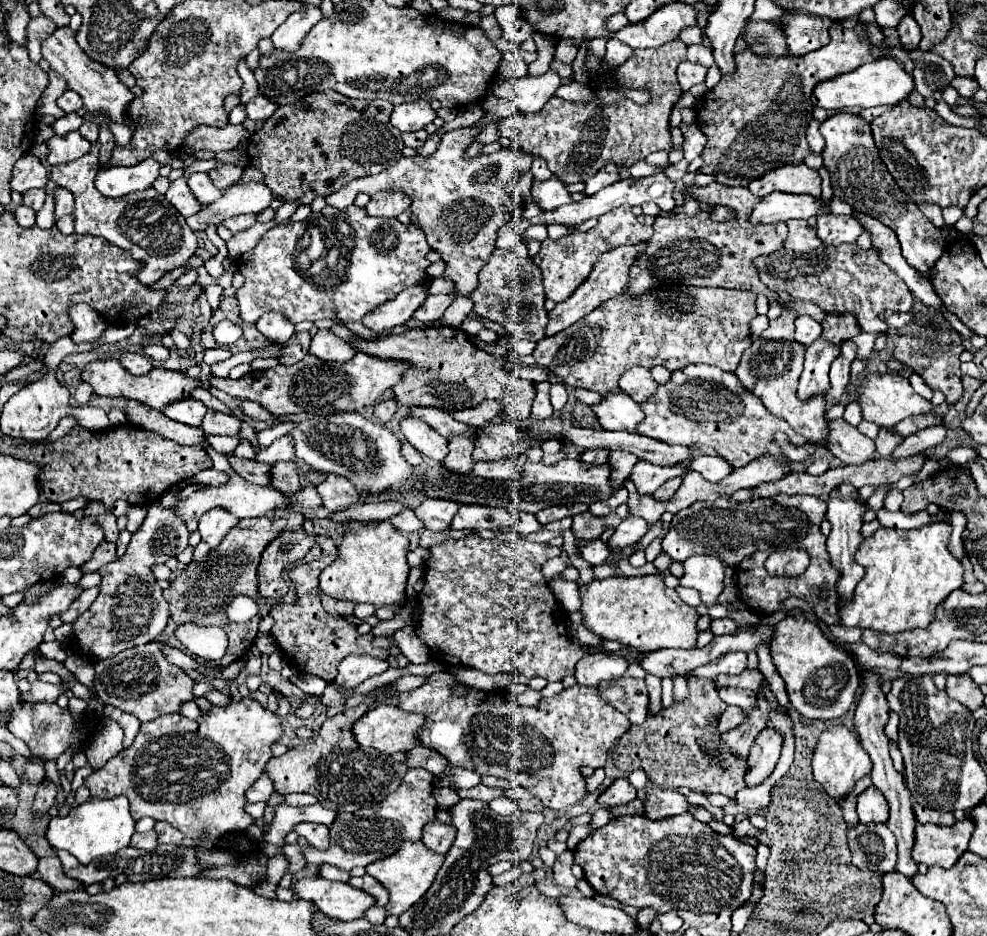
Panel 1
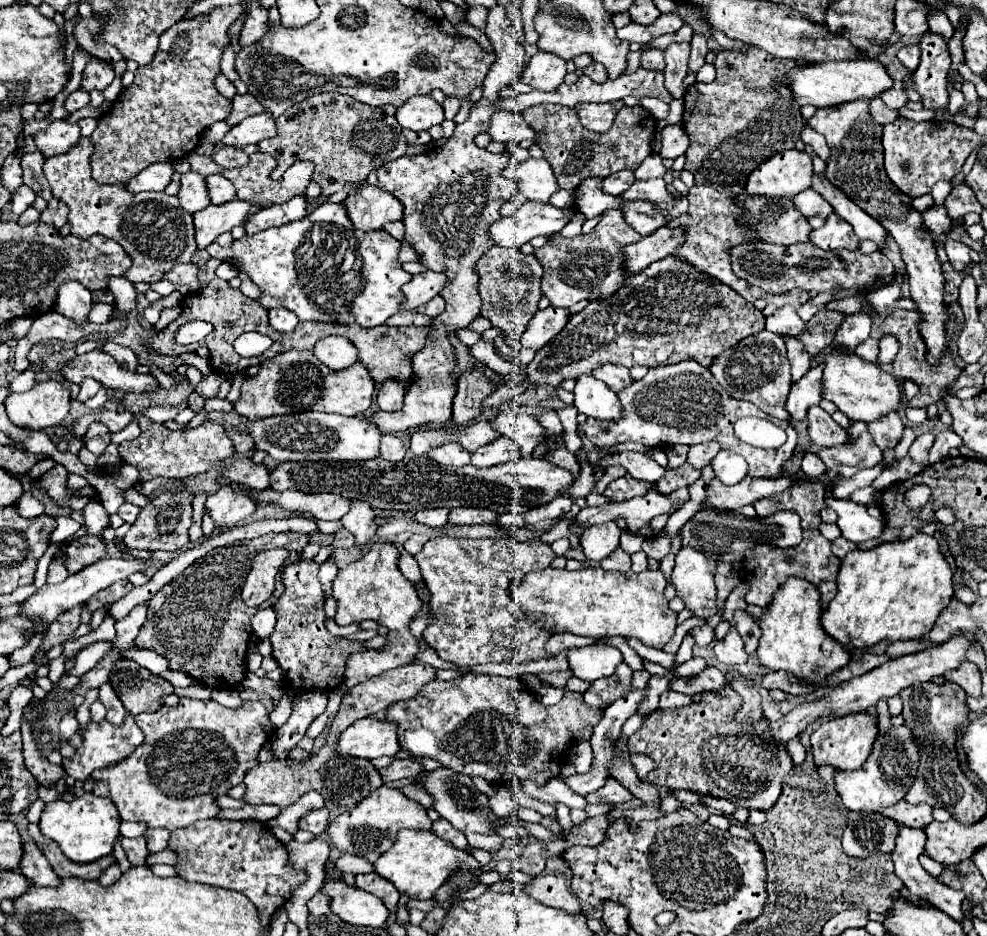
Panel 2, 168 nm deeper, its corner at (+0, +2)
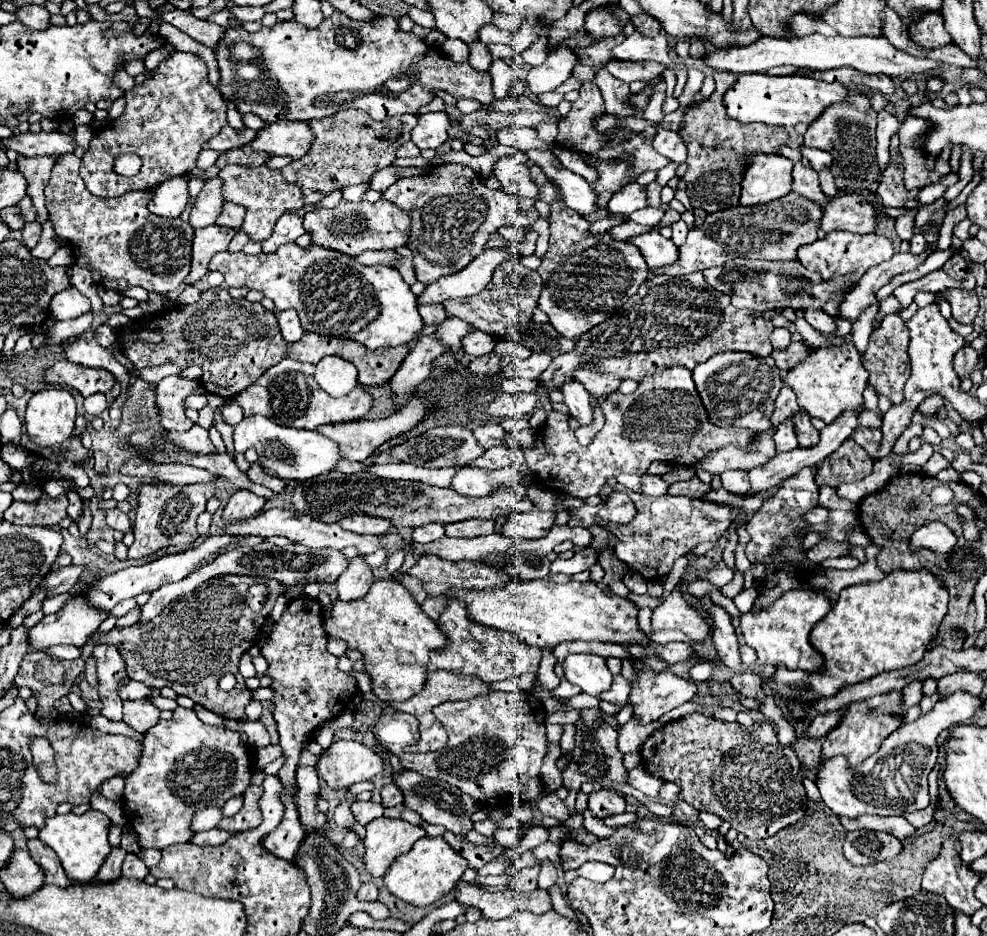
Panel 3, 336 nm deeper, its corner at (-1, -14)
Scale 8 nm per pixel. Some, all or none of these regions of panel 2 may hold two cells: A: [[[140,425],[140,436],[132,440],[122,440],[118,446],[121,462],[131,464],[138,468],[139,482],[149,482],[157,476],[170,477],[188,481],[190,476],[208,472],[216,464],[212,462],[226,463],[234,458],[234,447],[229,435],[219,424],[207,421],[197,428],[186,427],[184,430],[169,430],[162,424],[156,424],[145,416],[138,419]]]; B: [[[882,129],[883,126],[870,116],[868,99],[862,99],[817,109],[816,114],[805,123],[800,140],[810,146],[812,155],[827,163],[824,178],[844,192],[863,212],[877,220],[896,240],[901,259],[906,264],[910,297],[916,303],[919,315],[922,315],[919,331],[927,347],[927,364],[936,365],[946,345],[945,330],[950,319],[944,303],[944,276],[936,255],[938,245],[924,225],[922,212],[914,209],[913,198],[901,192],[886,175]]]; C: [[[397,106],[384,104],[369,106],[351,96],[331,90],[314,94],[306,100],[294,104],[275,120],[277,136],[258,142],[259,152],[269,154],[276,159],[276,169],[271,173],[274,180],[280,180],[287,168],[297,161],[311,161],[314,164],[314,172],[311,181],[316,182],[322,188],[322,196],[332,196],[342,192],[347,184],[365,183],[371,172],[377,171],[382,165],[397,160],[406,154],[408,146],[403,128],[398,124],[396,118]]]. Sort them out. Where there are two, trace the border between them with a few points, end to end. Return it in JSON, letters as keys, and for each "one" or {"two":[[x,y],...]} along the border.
{"A":"one","B":{"two":[[806,123],[825,140],[829,150],[827,162]]},"C":"one"}

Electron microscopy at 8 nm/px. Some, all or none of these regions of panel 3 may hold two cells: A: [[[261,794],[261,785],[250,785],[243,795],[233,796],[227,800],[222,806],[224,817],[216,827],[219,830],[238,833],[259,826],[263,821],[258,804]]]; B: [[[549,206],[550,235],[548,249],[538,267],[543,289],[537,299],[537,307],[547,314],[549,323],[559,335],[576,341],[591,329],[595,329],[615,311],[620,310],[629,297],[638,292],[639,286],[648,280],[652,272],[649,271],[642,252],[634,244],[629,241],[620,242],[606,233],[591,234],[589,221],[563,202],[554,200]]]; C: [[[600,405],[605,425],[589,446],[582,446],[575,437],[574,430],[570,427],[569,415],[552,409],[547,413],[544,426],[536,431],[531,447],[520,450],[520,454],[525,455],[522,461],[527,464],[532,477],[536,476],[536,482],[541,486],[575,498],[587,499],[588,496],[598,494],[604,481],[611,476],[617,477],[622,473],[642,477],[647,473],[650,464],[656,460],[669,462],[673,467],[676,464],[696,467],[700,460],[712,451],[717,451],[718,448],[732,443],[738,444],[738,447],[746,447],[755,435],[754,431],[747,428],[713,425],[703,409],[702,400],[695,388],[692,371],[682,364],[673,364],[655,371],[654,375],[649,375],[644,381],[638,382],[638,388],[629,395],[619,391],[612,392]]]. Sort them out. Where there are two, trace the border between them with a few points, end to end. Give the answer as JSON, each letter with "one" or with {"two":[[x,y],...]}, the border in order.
{"A":{"two":[[242,795],[241,807],[234,814],[224,817]]},"B":"one","C":"one"}

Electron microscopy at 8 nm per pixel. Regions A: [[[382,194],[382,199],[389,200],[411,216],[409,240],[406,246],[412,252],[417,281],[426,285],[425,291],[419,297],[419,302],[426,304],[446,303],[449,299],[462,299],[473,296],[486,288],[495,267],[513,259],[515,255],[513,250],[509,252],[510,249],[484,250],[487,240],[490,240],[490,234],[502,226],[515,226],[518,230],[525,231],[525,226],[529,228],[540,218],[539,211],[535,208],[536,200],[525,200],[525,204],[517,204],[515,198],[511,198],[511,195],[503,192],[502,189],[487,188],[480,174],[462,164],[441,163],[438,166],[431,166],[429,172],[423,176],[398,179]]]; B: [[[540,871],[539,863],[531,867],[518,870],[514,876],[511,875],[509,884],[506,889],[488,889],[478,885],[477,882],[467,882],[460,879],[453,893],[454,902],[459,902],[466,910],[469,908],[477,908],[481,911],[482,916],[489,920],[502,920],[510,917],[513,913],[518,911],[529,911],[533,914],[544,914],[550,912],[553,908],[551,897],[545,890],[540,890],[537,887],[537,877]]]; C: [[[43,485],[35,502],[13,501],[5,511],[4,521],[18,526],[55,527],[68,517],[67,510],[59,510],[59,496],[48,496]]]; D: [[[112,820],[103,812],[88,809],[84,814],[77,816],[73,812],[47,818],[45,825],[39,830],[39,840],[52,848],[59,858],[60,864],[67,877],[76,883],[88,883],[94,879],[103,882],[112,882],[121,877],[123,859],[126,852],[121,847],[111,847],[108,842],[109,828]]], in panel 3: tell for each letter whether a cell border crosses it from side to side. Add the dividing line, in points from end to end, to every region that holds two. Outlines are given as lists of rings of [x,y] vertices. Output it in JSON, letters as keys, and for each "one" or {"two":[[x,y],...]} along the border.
{"A":{"two":[[484,250],[465,267],[453,273],[442,275],[426,285]]},"B":{"two":[[537,888],[526,893],[506,889]]},"C":"one","D":{"two":[[112,847],[96,872],[96,878]]}}

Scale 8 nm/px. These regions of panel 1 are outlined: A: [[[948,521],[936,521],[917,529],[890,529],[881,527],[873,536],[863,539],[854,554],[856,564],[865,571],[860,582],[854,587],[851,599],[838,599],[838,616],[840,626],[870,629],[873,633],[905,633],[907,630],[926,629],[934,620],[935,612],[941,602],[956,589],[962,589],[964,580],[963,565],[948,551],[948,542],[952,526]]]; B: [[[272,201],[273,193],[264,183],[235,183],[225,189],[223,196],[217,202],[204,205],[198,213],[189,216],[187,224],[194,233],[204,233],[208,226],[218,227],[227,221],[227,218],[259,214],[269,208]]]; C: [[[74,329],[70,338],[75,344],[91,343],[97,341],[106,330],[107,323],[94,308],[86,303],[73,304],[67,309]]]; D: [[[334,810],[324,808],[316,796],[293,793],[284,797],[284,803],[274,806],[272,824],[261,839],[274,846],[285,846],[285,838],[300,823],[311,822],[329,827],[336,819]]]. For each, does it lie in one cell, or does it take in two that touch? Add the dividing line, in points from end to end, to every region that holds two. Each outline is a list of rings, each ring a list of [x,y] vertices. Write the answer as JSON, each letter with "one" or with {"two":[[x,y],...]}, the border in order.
{"A":"one","B":"one","C":"one","D":{"two":[[284,803],[294,806],[318,803]]}}

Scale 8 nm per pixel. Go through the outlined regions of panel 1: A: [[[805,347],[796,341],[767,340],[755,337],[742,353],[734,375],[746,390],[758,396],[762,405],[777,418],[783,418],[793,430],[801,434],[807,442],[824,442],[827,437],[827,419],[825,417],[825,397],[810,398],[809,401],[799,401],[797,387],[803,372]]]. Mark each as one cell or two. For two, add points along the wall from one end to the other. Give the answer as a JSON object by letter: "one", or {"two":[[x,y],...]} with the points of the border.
{"A":"one"}

